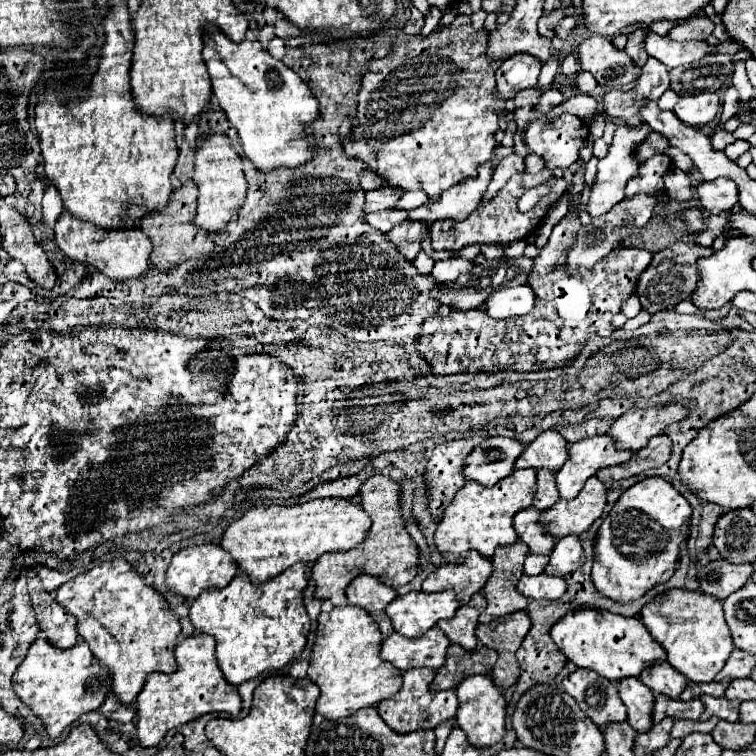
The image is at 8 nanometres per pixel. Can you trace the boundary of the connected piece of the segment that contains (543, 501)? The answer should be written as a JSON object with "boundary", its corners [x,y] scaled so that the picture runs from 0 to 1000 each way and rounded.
{"boundary":[[[713,622],[710,624],[710,656],[705,661],[705,669],[710,675],[721,675],[721,672],[729,672],[734,664],[739,664],[739,651],[734,643],[734,624]]]}

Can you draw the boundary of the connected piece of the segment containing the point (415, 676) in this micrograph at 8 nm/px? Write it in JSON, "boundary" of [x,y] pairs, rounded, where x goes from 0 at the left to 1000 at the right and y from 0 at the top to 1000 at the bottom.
{"boundary":[[[546,884],[546,886],[538,886],[533,892],[533,910],[520,923],[507,926],[499,934],[501,947],[509,952],[509,958],[515,958],[522,968],[538,971],[538,968],[546,968],[546,966],[554,966],[554,963],[567,966],[567,963],[575,963],[581,955],[602,950],[604,937],[607,937],[607,926],[604,926],[602,913],[573,915],[567,910],[573,897],[575,897],[575,886],[570,886],[570,884]]]}

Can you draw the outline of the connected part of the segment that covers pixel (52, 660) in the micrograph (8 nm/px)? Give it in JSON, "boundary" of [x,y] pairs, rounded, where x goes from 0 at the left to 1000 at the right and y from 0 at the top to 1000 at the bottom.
{"boundary":[[[54,841],[41,852],[36,870],[22,884],[17,905],[22,921],[57,952],[62,971],[73,979],[107,944],[131,939],[147,913],[147,892],[126,873],[115,849],[104,849],[91,860],[81,860]]]}

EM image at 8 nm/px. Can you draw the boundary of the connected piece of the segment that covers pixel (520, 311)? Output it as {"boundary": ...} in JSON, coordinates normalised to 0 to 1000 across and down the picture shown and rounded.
{"boundary":[[[692,376],[652,386],[639,402],[639,410],[652,423],[671,423],[702,413],[705,405],[708,405],[708,389],[697,376]]]}

